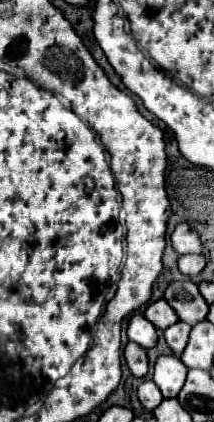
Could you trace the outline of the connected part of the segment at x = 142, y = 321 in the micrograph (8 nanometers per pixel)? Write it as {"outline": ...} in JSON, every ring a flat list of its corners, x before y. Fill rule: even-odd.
{"outline":[[132,314,132,318,128,320,126,334,128,334,128,340,140,344,146,350,156,346,156,340,158,340,156,328,142,314]]}

